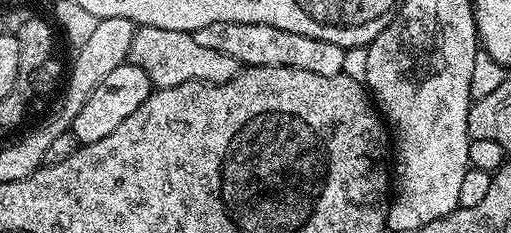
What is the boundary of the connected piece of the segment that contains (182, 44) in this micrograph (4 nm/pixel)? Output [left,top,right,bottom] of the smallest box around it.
[129,26,240,88]

